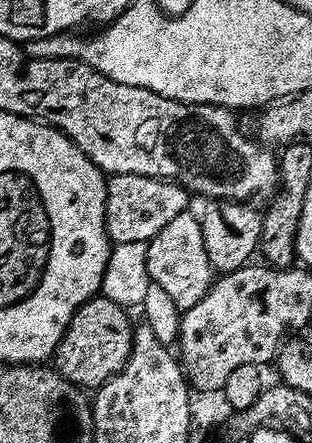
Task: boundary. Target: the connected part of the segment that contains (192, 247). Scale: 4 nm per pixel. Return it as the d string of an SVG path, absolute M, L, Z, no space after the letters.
M188 210L178 214L147 242L148 275L170 294L174 306L180 310L193 308L202 302L214 283L214 269L202 238L202 223L191 214Z

